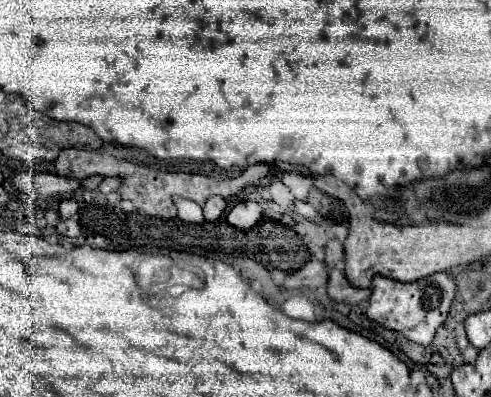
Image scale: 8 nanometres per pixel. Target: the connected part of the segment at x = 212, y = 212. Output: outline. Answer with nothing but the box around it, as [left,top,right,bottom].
[204,197,226,221]

